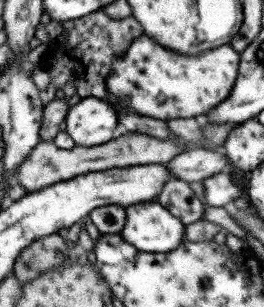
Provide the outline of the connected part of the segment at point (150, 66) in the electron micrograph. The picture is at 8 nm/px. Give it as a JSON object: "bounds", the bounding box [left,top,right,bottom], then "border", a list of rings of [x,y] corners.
{"bounds":[106,34,240,120],"border":[[[146,34],[136,38],[129,48],[112,62],[112,71],[106,80],[110,97],[115,101],[125,103],[126,111],[141,116],[151,116],[157,120],[173,120],[176,118],[203,119],[218,104],[221,104],[231,94],[238,75],[240,53],[233,50],[230,43],[207,50],[197,56],[179,54],[157,44]]]}

